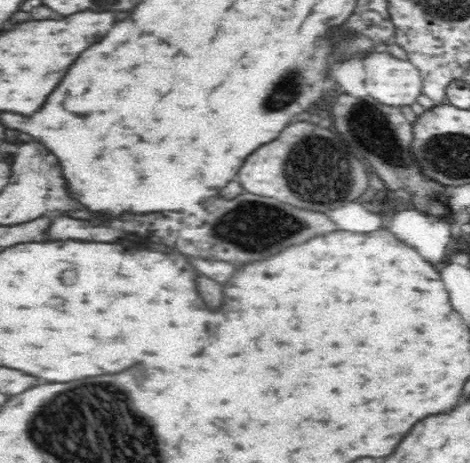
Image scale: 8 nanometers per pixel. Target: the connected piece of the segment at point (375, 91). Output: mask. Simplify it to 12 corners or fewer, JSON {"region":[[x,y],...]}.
{"region":[[372,53],[366,88],[384,106],[416,104],[423,76],[409,61]]}

